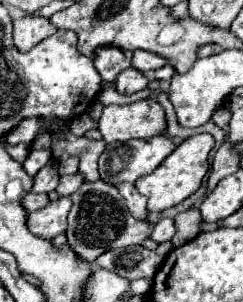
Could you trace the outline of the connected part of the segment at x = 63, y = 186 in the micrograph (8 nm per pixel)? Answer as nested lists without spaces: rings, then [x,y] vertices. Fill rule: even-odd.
[[[70,174],[70,176],[60,176],[60,182],[56,186],[58,196],[70,196],[74,194],[82,184],[82,174]]]

